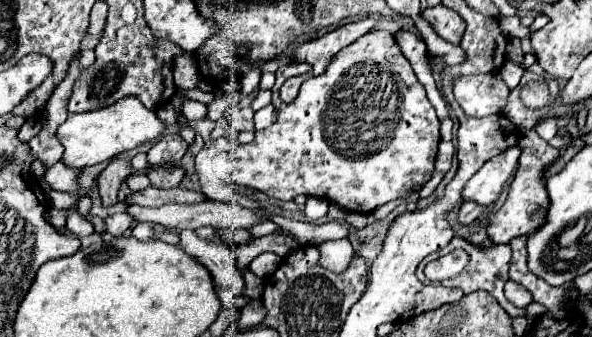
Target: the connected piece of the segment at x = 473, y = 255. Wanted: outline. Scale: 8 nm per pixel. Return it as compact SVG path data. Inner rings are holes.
M454 237L448 247L444 247L438 251L437 255L434 255L436 258L439 258L443 255L448 254L454 249L464 249L470 253L470 263L466 265L466 269L456 277L456 279L450 279L446 281L444 285L450 285L450 287L460 287L464 293L472 293L472 291L478 291L478 289L484 289L486 293L490 293L502 307L504 311L510 315L510 317L516 317L516 315L524 315L524 309L512 305L506 297L504 297L504 283L508 281L508 263L510 263L510 245L496 245L492 243L490 247L478 247L478 245L472 245L468 243L466 239L462 237Z

